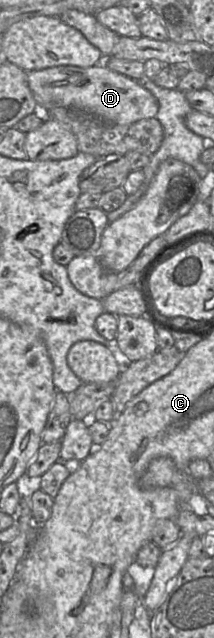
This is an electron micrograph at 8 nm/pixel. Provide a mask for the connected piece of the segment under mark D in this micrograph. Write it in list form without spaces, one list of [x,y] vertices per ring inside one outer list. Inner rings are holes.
[[[103,62],[82,68],[66,65],[27,72],[29,87],[39,110],[48,116],[48,110],[65,107],[89,113],[104,122],[129,125],[136,121],[154,118],[159,110],[156,97],[140,81],[109,69]]]

